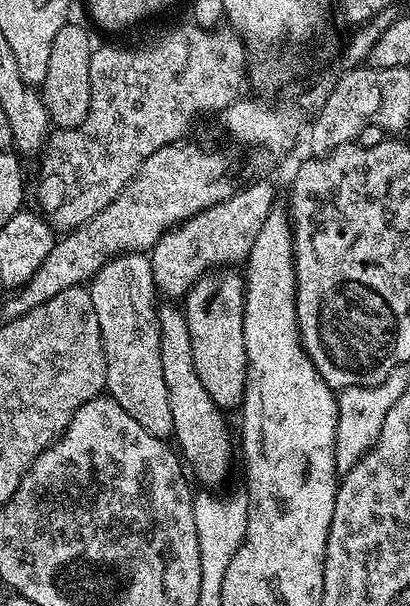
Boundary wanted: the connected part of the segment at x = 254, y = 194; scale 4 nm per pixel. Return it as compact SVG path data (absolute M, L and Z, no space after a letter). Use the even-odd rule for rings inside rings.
M256 179L233 197L166 231L149 252L156 292L168 300L179 301L207 272L242 264L253 249L253 241L257 241L257 233L261 233L261 225L265 225L265 217L275 206L274 185L267 179Z

